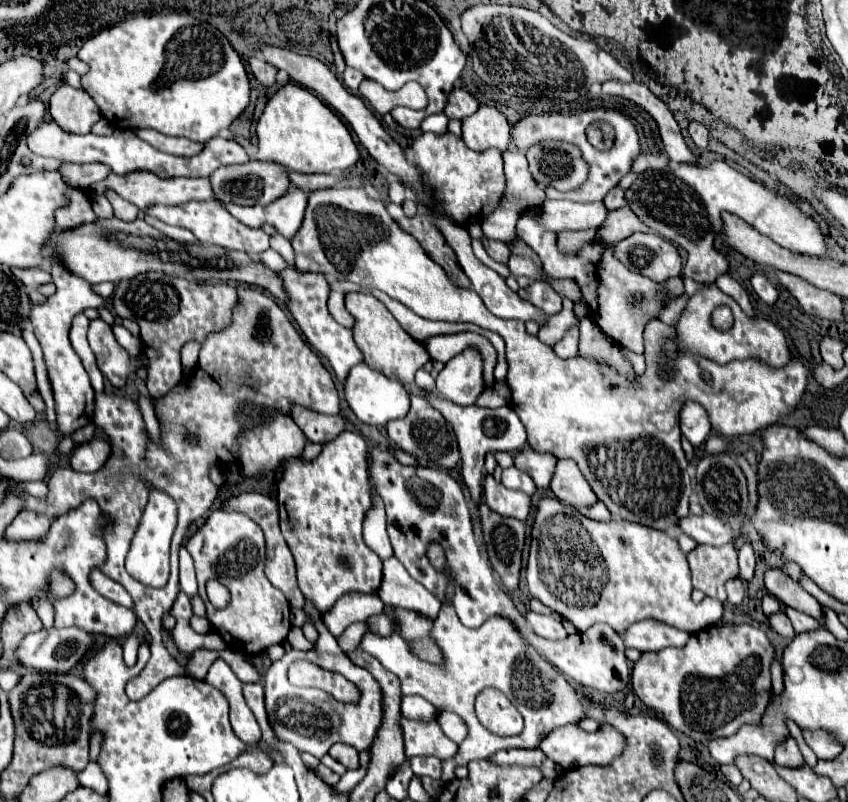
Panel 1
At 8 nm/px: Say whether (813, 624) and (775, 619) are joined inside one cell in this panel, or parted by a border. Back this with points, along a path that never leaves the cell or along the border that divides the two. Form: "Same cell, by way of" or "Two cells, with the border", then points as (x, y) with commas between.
Two cells, with the border (783, 609), (783, 611), (788, 615), (789, 621), (792, 623), (793, 629), (795, 630), (795, 635)

